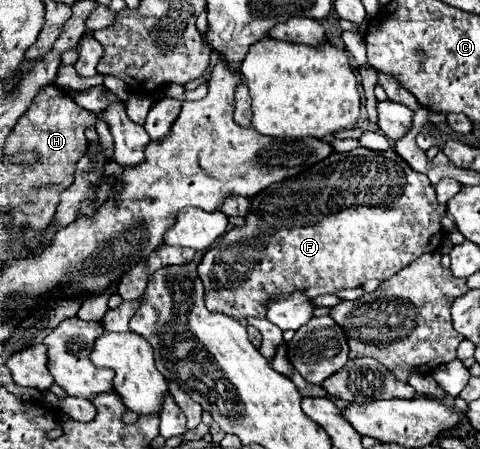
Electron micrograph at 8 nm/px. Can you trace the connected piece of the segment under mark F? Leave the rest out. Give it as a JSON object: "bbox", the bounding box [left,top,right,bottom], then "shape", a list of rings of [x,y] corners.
{"bbox":[199,148,445,320],"shape":[[[355,148],[351,152],[333,152],[325,160],[321,160],[315,166],[311,166],[309,170],[301,172],[299,176],[287,178],[279,184],[273,184],[273,186],[265,188],[263,192],[259,192],[259,196],[251,198],[251,212],[247,214],[245,226],[233,228],[223,238],[219,238],[217,244],[203,256],[203,260],[199,264],[199,278],[203,280],[203,288],[205,288],[205,306],[215,314],[225,314],[225,316],[235,318],[235,320],[265,318],[265,308],[267,308],[271,298],[285,296],[285,294],[291,294],[295,290],[303,290],[311,298],[315,298],[319,294],[337,294],[341,290],[359,288],[371,278],[387,280],[393,274],[397,274],[399,270],[403,270],[405,266],[409,266],[419,256],[423,256],[427,252],[433,252],[437,248],[435,238],[441,234],[439,216],[441,216],[443,210],[445,210],[445,206],[441,206],[435,200],[435,190],[433,190],[429,178],[425,174],[419,174],[413,168],[409,168],[409,164],[395,150],[377,152],[377,150],[367,150],[367,148]]]}

